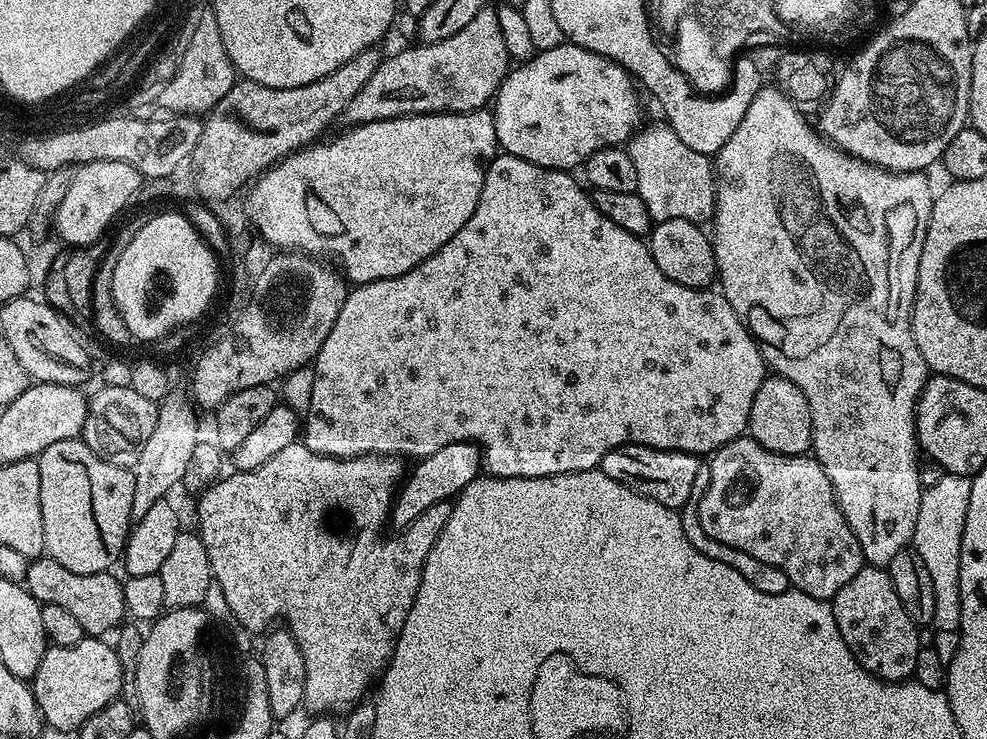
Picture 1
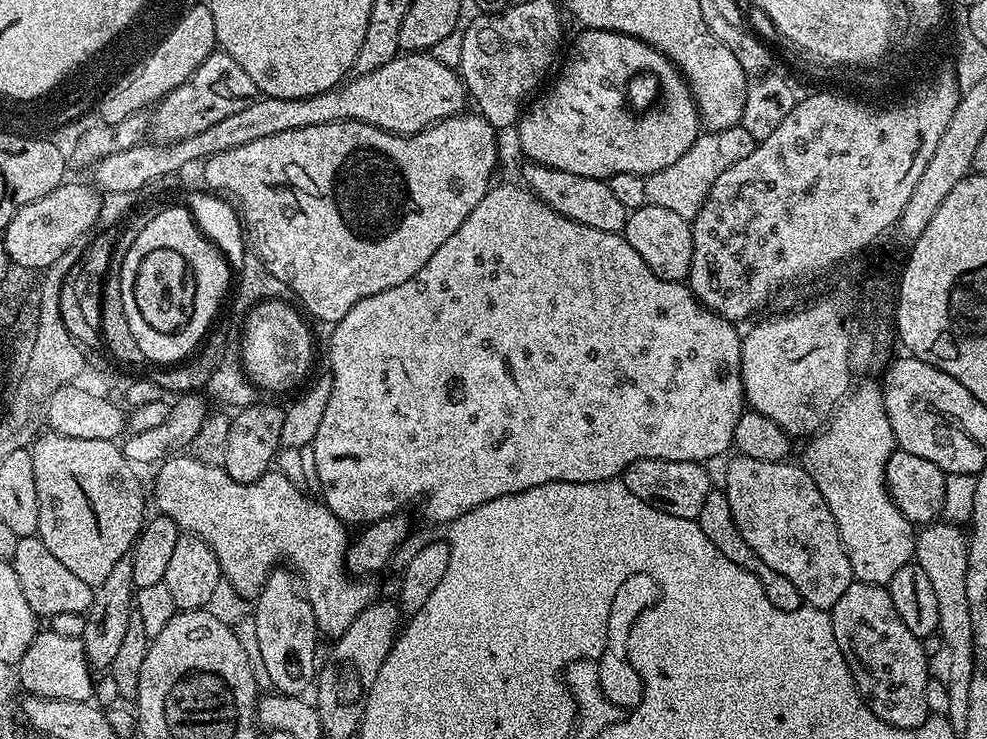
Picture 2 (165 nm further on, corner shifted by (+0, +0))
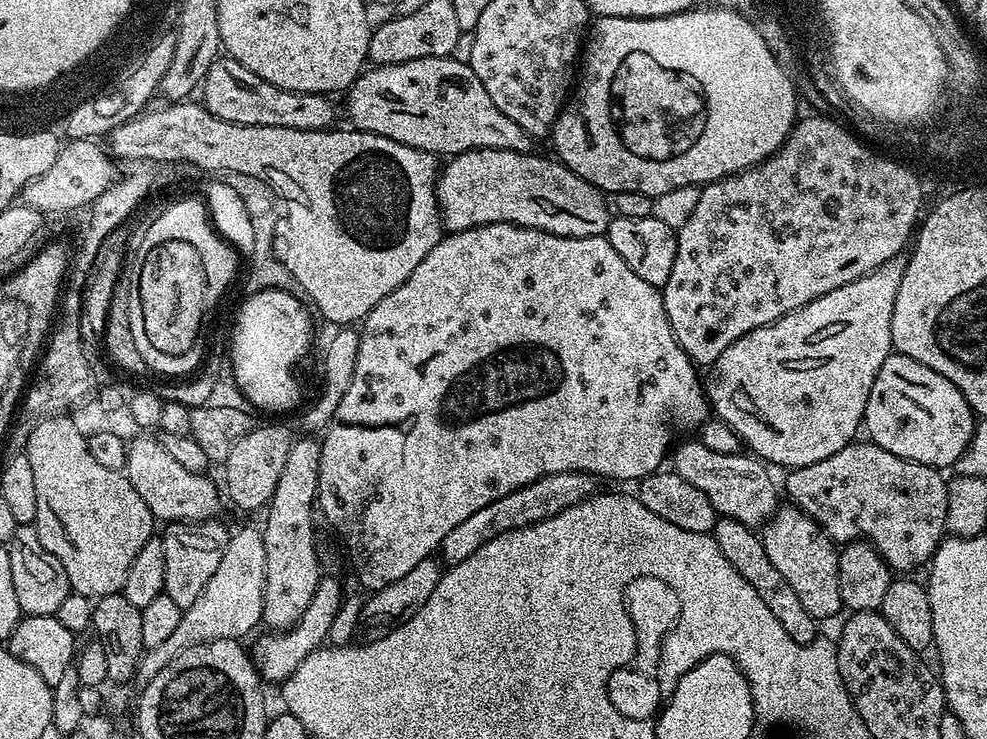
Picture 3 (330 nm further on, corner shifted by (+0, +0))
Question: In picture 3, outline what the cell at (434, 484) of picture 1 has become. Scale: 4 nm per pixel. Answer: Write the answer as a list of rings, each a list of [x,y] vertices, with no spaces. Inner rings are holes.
[[[325,575],[318,582],[318,590],[314,590],[314,598],[310,598],[310,606],[302,610],[302,618],[298,618],[293,628],[272,630],[264,634],[268,636],[257,635],[256,645],[251,645],[250,655],[257,672],[260,673],[261,681],[268,683],[269,680],[273,686],[279,686],[286,678],[290,678],[290,674],[298,670],[302,658],[306,658],[314,649],[321,647],[327,641],[324,639],[327,638],[328,631],[335,626],[343,604],[344,592],[340,589],[339,582],[334,577]]]

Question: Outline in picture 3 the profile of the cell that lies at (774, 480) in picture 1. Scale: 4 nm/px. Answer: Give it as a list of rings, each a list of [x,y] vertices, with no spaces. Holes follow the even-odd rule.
[[[795,506],[777,507],[763,525],[762,539],[766,558],[790,582],[794,594],[798,594],[798,602],[806,606],[806,610],[818,622],[828,620],[836,611],[841,611],[842,594],[838,586],[838,545],[822,529],[814,517]]]

